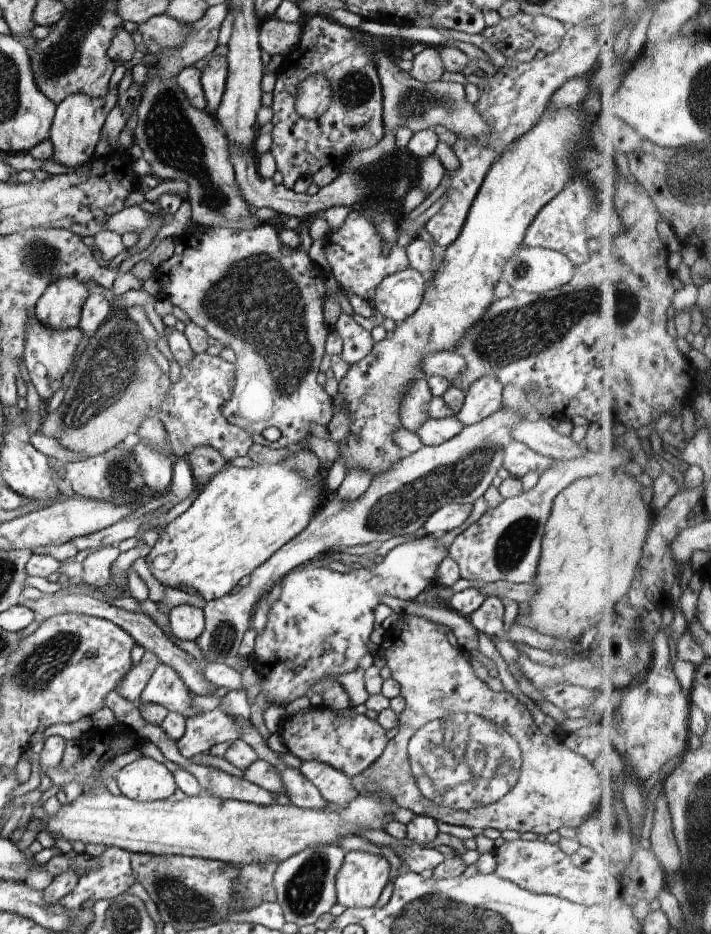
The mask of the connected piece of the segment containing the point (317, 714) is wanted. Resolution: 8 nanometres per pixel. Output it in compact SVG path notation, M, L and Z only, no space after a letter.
M322 706L305 714L285 717L278 729L289 752L301 761L319 760L349 777L366 770L384 752L389 741L386 731L377 719L370 719L365 714L359 715L352 709L335 711Z

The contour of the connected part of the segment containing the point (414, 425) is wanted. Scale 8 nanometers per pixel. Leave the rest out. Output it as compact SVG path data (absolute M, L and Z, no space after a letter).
M418 379L411 386L401 404L401 426L404 426L410 432L416 433L422 424L431 418L429 404L433 397L427 379Z

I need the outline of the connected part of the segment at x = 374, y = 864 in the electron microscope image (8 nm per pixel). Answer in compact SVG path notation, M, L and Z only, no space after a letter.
M348 851L338 871L337 903L350 907L375 906L390 880L390 863L372 852Z

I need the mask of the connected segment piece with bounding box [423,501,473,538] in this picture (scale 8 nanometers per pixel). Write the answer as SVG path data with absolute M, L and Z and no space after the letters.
M454 501L440 507L428 522L423 524L428 534L432 533L438 538L447 533L449 530L462 526L470 512L472 512L472 503Z

